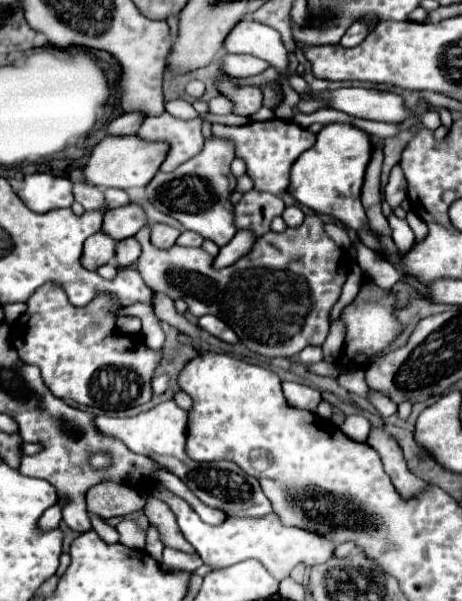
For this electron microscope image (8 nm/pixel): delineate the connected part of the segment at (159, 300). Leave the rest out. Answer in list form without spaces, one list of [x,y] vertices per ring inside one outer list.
[[[154,293],[154,313],[156,313],[156,317],[158,317],[160,321],[168,321],[170,325],[178,327],[182,333],[190,335],[192,339],[198,339],[198,327],[190,325],[184,315],[176,313],[174,301],[172,301],[168,295],[164,295],[164,293]]]

